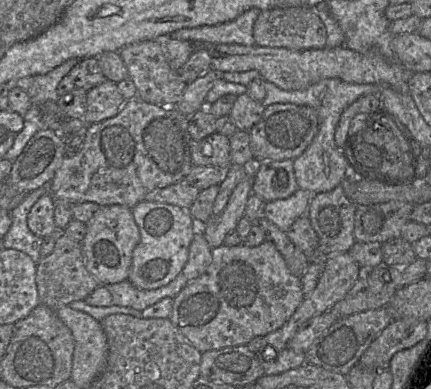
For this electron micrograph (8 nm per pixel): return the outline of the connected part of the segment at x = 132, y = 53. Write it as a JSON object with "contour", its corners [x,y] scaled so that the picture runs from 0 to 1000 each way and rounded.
{"contour":[[[378,103],[306,111],[285,121],[274,136],[295,175],[299,201],[318,226],[318,252],[350,267],[387,275],[406,275],[406,270],[422,254],[434,216],[420,206],[415,185],[397,177],[392,170],[381,141]]]}

